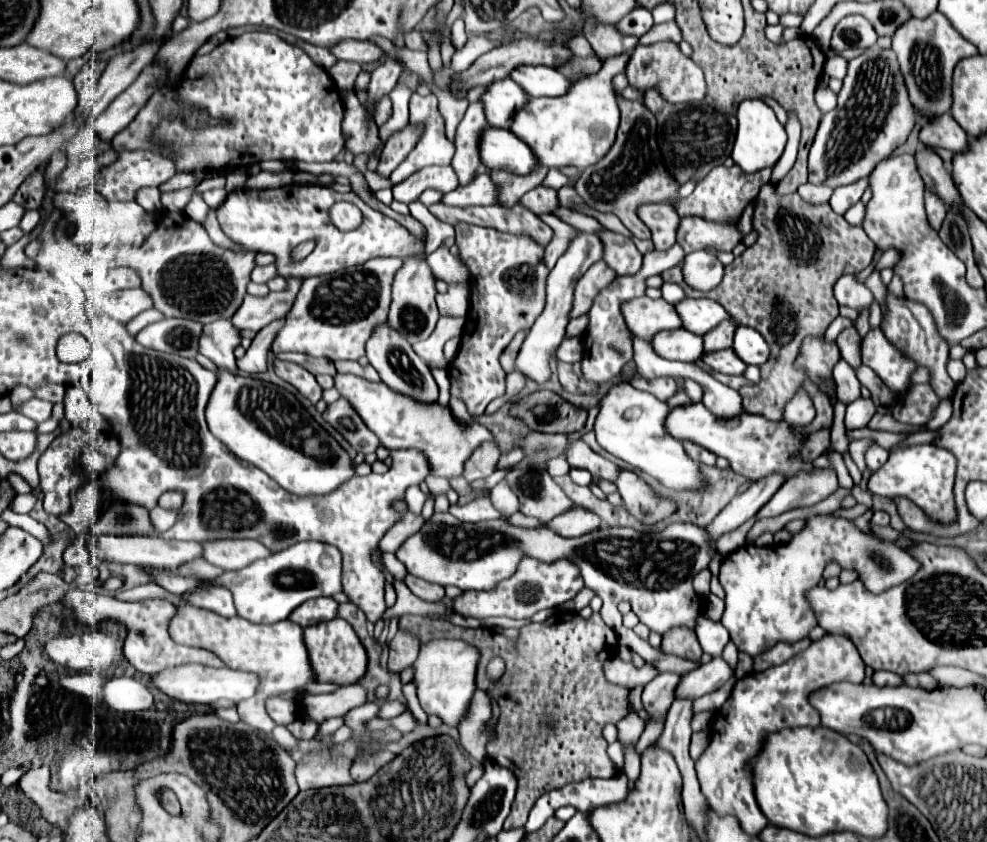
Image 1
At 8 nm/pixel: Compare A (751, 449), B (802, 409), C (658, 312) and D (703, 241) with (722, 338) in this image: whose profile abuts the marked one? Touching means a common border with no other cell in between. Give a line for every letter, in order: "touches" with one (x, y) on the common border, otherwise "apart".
A: apart
B: apart
C: apart
D: apart

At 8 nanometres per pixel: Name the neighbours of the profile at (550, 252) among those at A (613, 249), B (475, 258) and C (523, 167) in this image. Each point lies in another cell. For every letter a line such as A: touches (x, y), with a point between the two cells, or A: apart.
A: apart
B: touches (544, 261)
C: apart

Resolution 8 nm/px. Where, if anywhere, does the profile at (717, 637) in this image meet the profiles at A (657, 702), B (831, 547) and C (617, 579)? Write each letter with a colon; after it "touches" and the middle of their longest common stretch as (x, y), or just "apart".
A: apart
B: touches (726, 629)
C: touches (696, 620)

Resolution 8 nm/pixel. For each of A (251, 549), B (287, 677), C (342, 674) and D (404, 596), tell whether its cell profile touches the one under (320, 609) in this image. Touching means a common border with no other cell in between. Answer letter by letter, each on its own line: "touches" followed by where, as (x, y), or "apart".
A: apart
B: touches (296, 623)
C: touches (320, 622)
D: apart

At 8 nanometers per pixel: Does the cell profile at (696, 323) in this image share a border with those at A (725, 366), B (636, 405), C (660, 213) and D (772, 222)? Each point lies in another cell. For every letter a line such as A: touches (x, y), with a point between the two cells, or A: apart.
A: apart
B: apart
C: apart
D: touches (714, 300)

